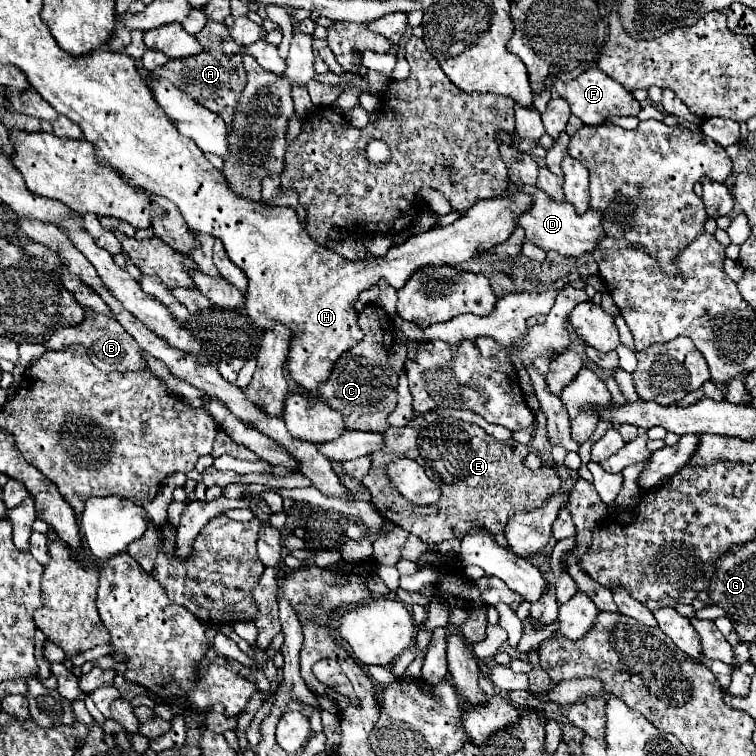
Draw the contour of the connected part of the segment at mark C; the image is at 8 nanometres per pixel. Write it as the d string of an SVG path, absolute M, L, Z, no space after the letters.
M366 307L358 319L364 339L348 349L334 365L332 375L326 383L320 385L322 401L340 411L344 415L346 429L350 431L374 431L384 433L388 425L388 415L396 409L396 387L398 387L398 373L388 363L388 351L394 345L394 327L392 319L382 313L380 307Z

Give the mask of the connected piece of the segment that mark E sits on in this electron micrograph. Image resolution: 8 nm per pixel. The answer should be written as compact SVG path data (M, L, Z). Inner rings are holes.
M414 413L404 427L390 427L384 433L384 449L372 455L372 467L362 479L362 485L372 495L372 505L382 517L394 525L418 535L422 541L434 545L448 539L462 539L466 531L484 527L494 535L498 545L506 545L506 521L518 511L538 509L550 495L560 489L560 479L554 467L540 467L536 471L524 467L530 449L514 439L496 441L482 427L442 417L438 413ZM396 457L418 461L426 475L442 489L442 499L432 507L416 507L408 503L386 479L386 467Z

